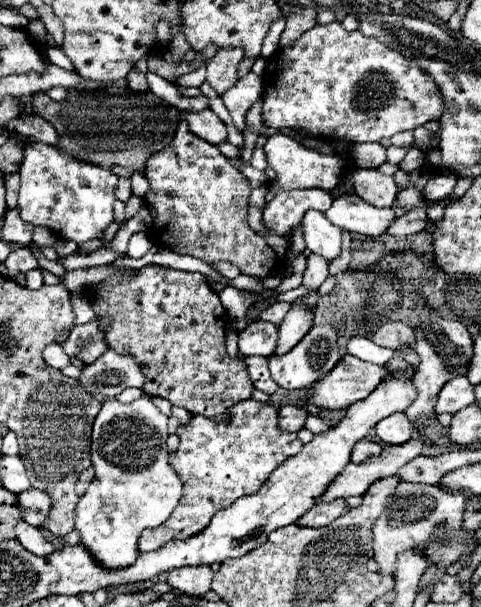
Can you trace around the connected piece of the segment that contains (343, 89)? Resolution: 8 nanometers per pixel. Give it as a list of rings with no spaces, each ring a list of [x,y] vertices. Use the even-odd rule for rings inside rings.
[[[330,22],[326,26],[316,24],[314,28],[310,28],[308,32],[304,32],[292,48],[284,48],[282,52],[274,52],[268,58],[268,66],[264,70],[264,108],[262,108],[262,118],[264,124],[270,128],[298,128],[304,130],[312,136],[324,136],[324,138],[332,138],[332,140],[348,140],[348,142],[378,142],[382,138],[390,138],[396,132],[404,132],[404,130],[414,130],[418,126],[422,126],[428,120],[438,120],[444,112],[444,100],[442,94],[438,90],[438,86],[432,82],[432,78],[422,72],[412,60],[404,58],[400,52],[390,50],[388,46],[384,46],[382,42],[378,42],[376,38],[368,38],[362,36],[358,30],[356,32],[348,32],[342,28],[340,22]]]

